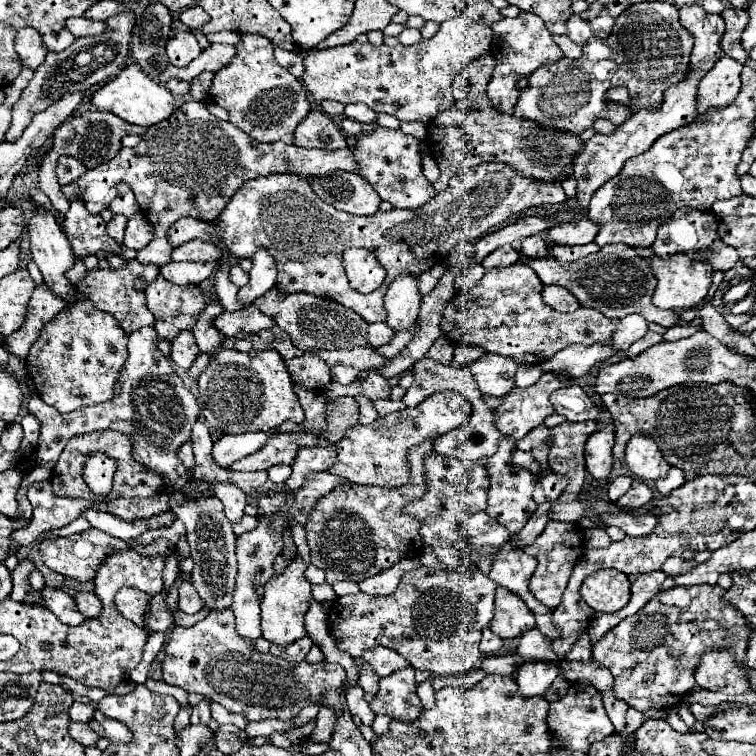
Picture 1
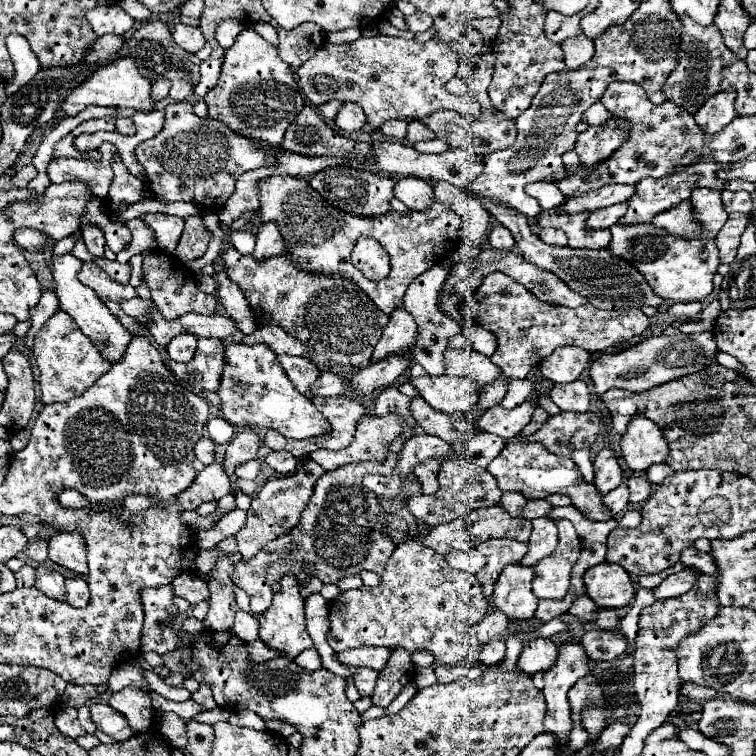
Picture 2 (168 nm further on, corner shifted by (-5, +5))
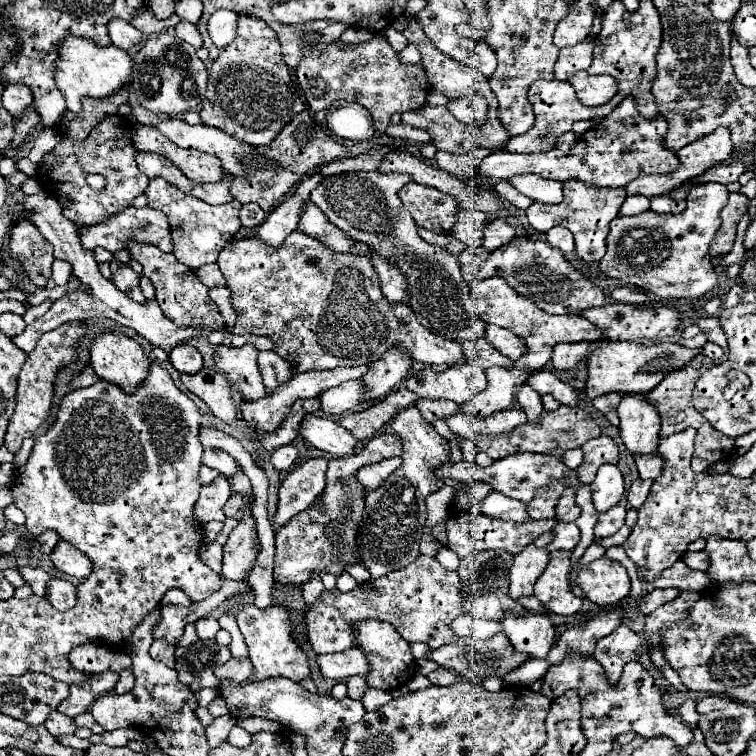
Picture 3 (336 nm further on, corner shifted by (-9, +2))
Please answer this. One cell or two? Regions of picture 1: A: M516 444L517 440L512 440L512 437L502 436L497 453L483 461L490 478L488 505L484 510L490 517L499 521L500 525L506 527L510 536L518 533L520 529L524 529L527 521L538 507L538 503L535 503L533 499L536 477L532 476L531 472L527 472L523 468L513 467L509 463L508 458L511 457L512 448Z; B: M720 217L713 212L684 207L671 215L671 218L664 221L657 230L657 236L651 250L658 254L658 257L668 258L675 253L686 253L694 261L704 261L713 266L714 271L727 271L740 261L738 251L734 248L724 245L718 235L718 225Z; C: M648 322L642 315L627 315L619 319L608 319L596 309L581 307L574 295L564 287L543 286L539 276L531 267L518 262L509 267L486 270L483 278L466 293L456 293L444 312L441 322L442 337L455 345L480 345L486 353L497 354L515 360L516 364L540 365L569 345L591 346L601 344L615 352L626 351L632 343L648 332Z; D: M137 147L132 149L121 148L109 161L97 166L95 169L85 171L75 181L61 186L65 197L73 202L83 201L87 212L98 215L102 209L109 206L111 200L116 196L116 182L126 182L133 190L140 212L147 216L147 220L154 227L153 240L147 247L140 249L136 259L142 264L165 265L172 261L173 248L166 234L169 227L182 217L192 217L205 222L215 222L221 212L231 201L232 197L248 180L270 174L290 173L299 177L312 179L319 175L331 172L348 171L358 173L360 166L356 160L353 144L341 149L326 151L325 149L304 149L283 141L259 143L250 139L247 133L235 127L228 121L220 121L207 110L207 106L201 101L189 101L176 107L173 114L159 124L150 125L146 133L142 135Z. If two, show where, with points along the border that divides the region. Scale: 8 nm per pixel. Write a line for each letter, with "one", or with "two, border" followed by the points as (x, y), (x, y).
A: one
B: one
C: two, border (543, 286), (541, 298), (553, 309), (559, 312), (570, 313), (575, 311), (579, 305)
D: one

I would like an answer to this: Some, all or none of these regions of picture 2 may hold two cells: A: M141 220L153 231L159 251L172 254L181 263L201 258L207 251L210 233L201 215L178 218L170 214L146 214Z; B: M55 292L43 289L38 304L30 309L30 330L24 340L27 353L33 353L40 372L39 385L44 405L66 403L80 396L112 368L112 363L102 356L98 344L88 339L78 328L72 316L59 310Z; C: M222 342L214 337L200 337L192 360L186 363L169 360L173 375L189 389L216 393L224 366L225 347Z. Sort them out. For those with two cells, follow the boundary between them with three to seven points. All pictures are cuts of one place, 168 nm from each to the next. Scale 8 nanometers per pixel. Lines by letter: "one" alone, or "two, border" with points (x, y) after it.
A: two, border (185, 219), (179, 241), (172, 253)
B: two, border (58, 310), (37, 331), (32, 352)
C: one

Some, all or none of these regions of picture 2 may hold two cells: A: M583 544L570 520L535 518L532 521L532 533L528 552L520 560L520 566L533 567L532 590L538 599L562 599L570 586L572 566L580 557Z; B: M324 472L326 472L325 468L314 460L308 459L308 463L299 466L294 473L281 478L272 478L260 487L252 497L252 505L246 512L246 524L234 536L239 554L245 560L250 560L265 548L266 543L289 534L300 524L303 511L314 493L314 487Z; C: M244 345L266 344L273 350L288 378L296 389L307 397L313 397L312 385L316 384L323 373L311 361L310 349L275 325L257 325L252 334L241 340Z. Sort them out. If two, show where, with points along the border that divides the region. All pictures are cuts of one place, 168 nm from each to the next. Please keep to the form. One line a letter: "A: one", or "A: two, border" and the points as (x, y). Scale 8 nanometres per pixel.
A: two, border (555, 521), (557, 529), (555, 547), (548, 555), (542, 557), (532, 566)
B: one
C: two, border (277, 355), (285, 353), (310, 359)

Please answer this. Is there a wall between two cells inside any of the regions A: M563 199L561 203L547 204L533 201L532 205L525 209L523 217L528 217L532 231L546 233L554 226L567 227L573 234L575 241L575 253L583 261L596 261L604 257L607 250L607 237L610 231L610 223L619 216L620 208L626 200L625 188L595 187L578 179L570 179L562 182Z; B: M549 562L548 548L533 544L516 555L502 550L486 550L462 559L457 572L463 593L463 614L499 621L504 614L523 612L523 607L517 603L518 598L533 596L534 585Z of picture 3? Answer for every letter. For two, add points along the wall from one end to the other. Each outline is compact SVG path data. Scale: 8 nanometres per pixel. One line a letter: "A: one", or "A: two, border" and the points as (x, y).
A: one
B: two, border (515, 555), (508, 568), (508, 594), (516, 600)

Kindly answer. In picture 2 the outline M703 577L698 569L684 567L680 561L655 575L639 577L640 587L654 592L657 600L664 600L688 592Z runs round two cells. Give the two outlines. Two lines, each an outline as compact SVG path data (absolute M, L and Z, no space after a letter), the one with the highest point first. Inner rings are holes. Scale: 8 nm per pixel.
M678 561L678 563L674 564L674 566L671 566L671 568L666 568L655 575L641 576L639 577L640 587L653 591L655 588L657 588L657 586L660 586L660 583L662 583L665 578L674 574L674 572L678 572L679 570L683 569L685 569L684 564Z
M685 567L685 569L674 572L674 574L665 578L660 586L653 590L654 597L657 600L664 600L683 595L684 592L688 592L695 587L701 577L703 577L703 574L700 570Z

